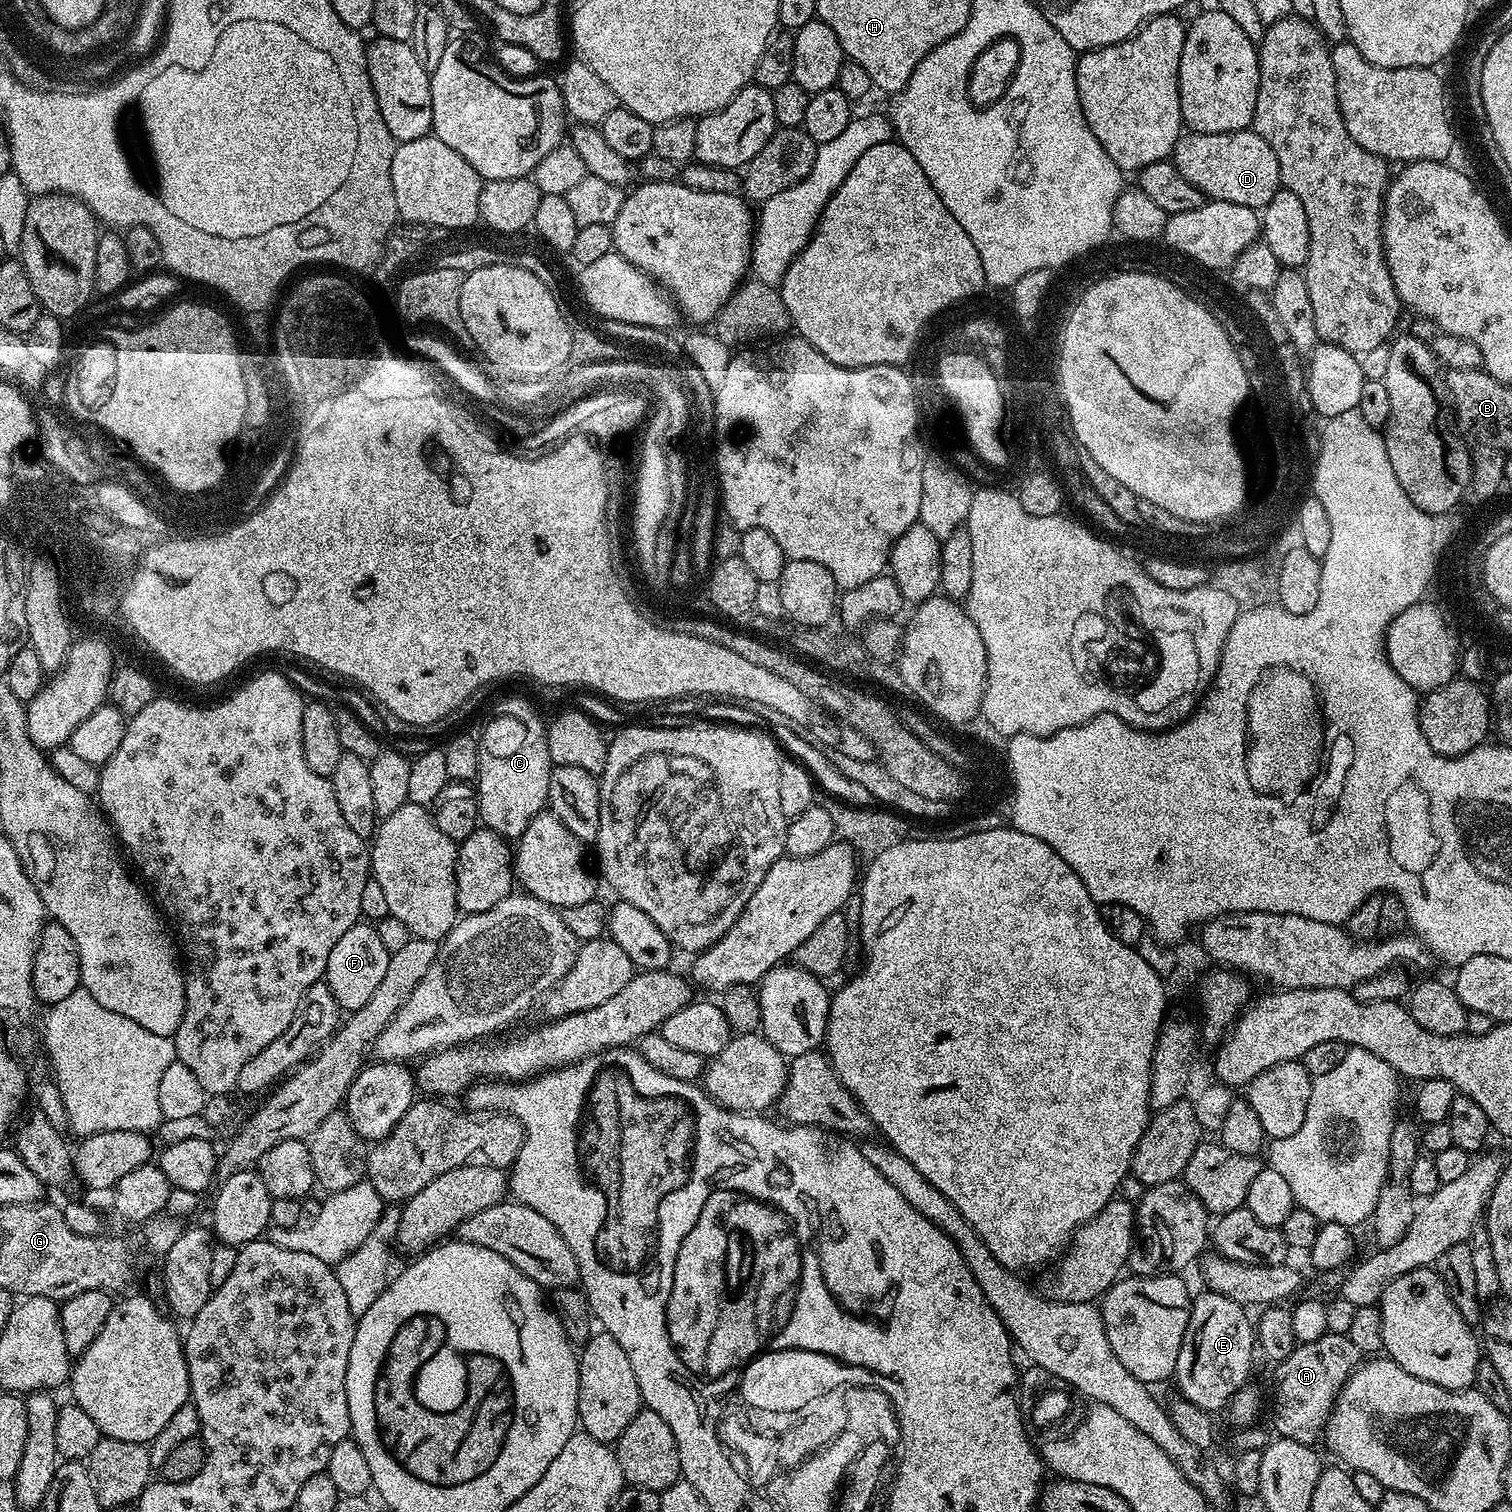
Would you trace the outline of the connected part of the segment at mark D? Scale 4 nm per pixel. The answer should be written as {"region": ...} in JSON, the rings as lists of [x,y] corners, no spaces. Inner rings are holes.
{"region":[[[1245,130],[1242,132],[1223,132],[1222,134],[1206,134],[1205,132],[1185,131],[1180,137],[1180,141],[1174,146],[1170,157],[1171,163],[1176,165],[1176,168],[1182,174],[1182,178],[1186,178],[1186,182],[1190,182],[1204,193],[1208,200],[1221,200],[1222,202],[1238,202],[1238,206],[1246,206],[1247,208],[1255,208],[1262,210],[1270,202],[1270,198],[1274,198],[1274,194],[1279,192],[1282,185],[1280,182],[1280,171],[1278,170],[1278,158],[1274,158],[1274,150],[1270,150],[1270,146],[1266,142],[1266,138],[1262,138],[1255,130]]]}

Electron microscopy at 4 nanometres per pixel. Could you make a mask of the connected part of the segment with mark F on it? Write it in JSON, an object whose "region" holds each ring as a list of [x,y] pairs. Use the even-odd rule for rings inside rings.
{"region":[[[358,922],[334,942],[334,950],[330,950],[328,965],[323,974],[328,988],[334,994],[338,1006],[345,1013],[357,1012],[360,1007],[374,995],[374,990],[381,985],[385,977],[389,952],[382,946],[382,938],[378,938],[375,927],[368,922]]]}

